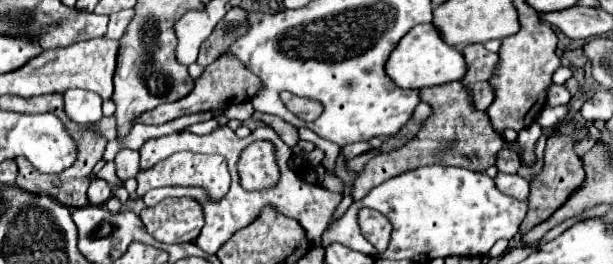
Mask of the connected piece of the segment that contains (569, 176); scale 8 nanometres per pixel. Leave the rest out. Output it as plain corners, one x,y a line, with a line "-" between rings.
586,123
582,129
570,133
570,135
550,135
546,141
546,151
544,151
544,169
542,173
532,181
530,185
530,197
528,197
528,213
520,225
520,233
528,233
532,227
540,225
546,221
566,199
568,195
578,189
578,185
584,181
584,169
582,161
576,155
576,143
588,135
588,125

